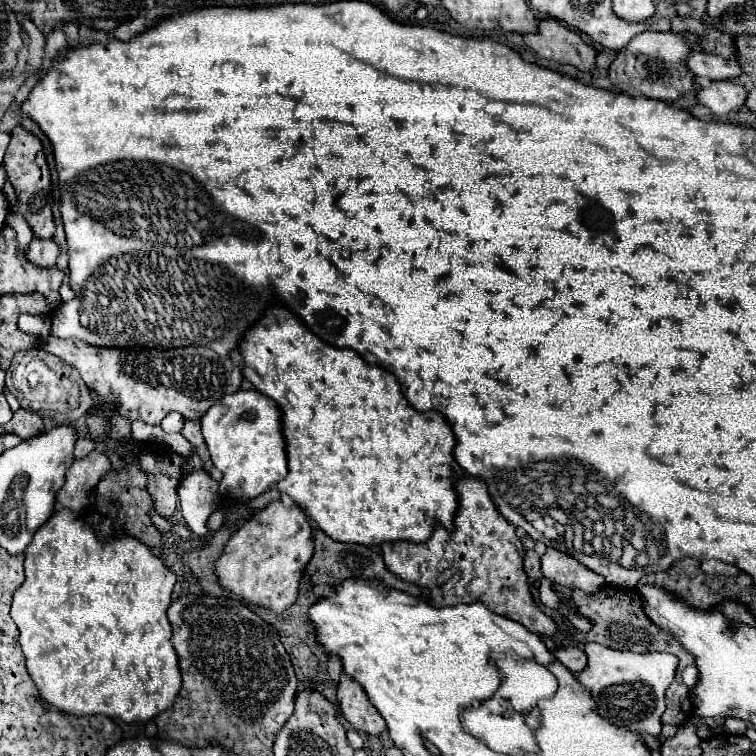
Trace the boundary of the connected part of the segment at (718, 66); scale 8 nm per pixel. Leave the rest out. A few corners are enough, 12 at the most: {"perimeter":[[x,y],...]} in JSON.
{"perimeter":[[690,50],[688,68],[696,76],[728,80],[742,72],[736,60]]}

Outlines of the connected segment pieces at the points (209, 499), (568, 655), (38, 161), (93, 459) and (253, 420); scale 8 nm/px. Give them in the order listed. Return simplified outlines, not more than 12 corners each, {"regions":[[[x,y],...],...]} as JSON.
{"regions":[[[188,470],[178,486],[186,526],[208,536],[222,502],[218,482]],[[556,648],[554,656],[574,674],[586,668],[580,648]],[[22,126],[4,156],[10,210],[56,232],[42,142]],[[104,454],[74,460],[56,500],[74,512],[110,470]],[[256,390],[200,418],[220,494],[264,494],[288,474],[280,410]]]}

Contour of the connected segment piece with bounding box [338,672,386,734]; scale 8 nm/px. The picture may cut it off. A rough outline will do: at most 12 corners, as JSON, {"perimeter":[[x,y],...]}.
{"perimeter":[[344,672],[338,684],[342,716],[358,732],[380,734],[384,718],[364,688]]}

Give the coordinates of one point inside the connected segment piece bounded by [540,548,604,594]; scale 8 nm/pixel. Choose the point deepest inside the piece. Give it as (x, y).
(560, 568)

